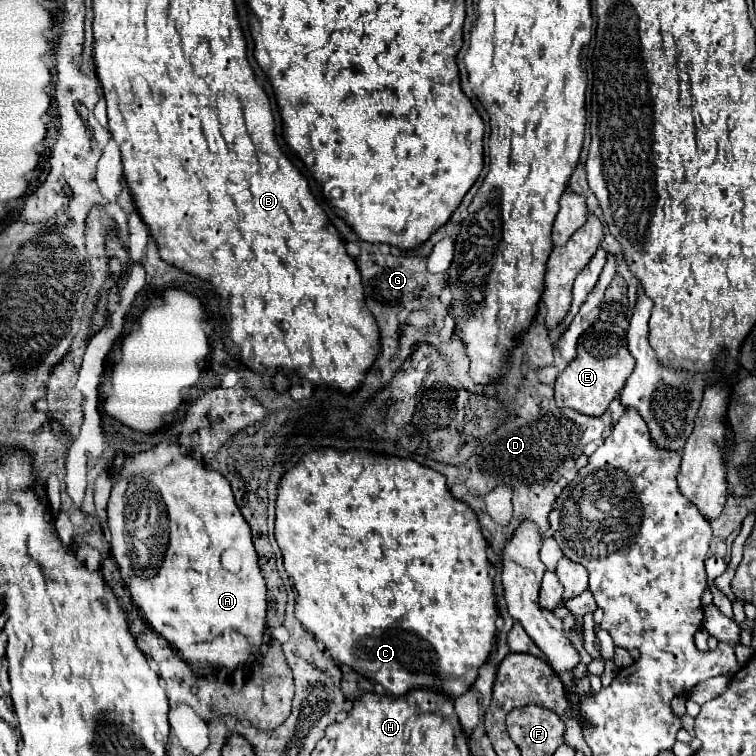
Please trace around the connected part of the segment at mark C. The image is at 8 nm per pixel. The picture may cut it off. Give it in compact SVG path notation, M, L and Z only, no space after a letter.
M313 448L309 450L287 474L281 476L277 486L275 502L275 540L283 554L283 566L287 576L295 586L295 616L297 620L315 636L317 642L325 644L329 654L337 664L347 664L359 674L379 682L389 694L403 696L413 686L439 688L453 698L467 692L475 678L479 666L487 660L491 652L491 640L495 636L497 606L493 594L493 580L489 578L489 560L485 554L485 538L479 530L475 512L451 496L443 474L429 470L427 466L413 462L411 458L379 456L363 450L341 452L335 448Z

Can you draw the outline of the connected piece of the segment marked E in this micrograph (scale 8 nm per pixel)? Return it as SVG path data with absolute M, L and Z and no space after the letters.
M601 322L593 324L577 342L577 356L575 360L557 376L555 380L555 402L559 408L573 408L587 416L601 416L611 400L619 396L627 376L633 370L635 360L627 350L625 330L621 328L621 344L617 336L603 326Z

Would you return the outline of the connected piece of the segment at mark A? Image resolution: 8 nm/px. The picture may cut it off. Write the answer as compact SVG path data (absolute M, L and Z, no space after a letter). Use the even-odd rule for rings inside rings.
M161 442L147 452L131 454L125 458L111 490L107 524L111 532L111 554L121 568L121 578L127 582L131 598L151 628L173 644L197 674L205 676L219 668L233 672L237 666L251 666L255 662L263 644L267 590L249 524L243 520L229 480L223 474L207 472L195 458L181 454L181 446L173 442ZM191 654L207 654L207 660L195 660Z

